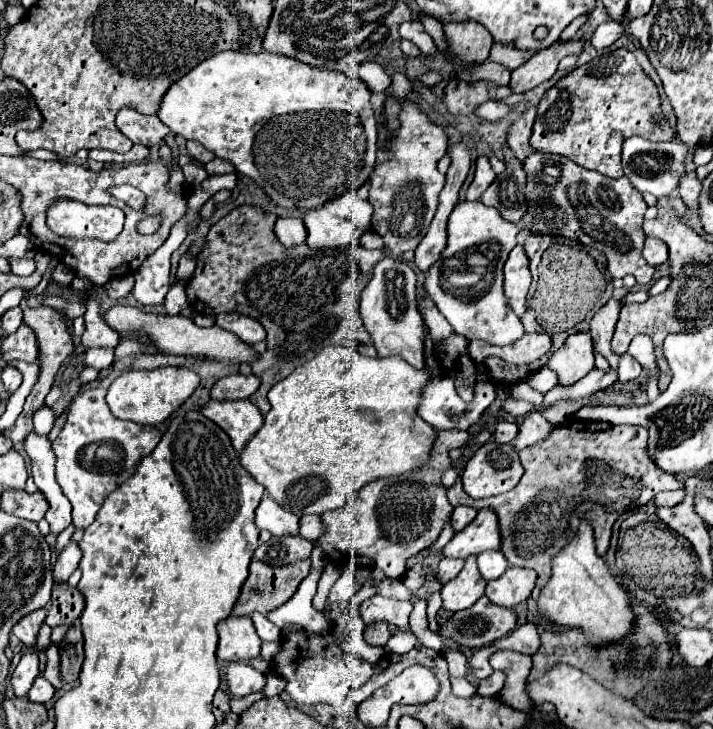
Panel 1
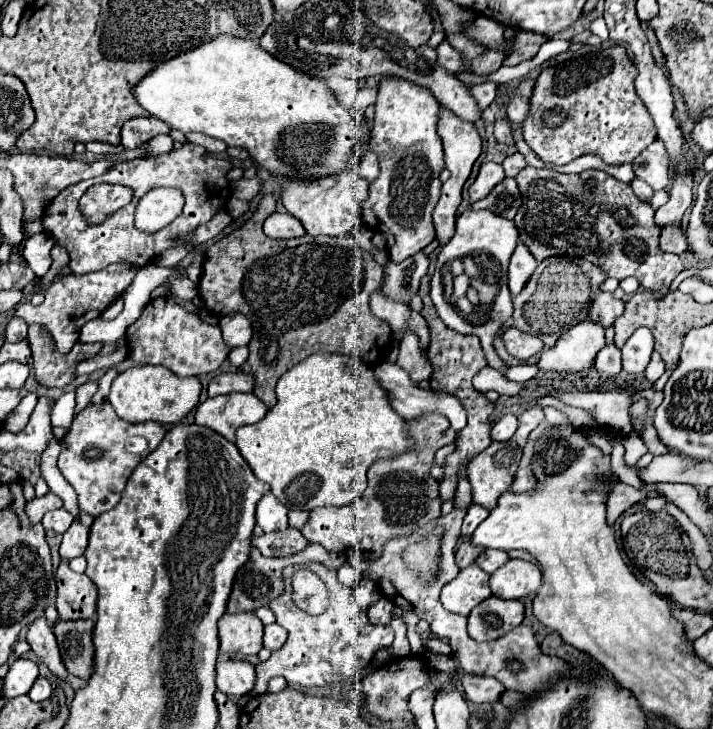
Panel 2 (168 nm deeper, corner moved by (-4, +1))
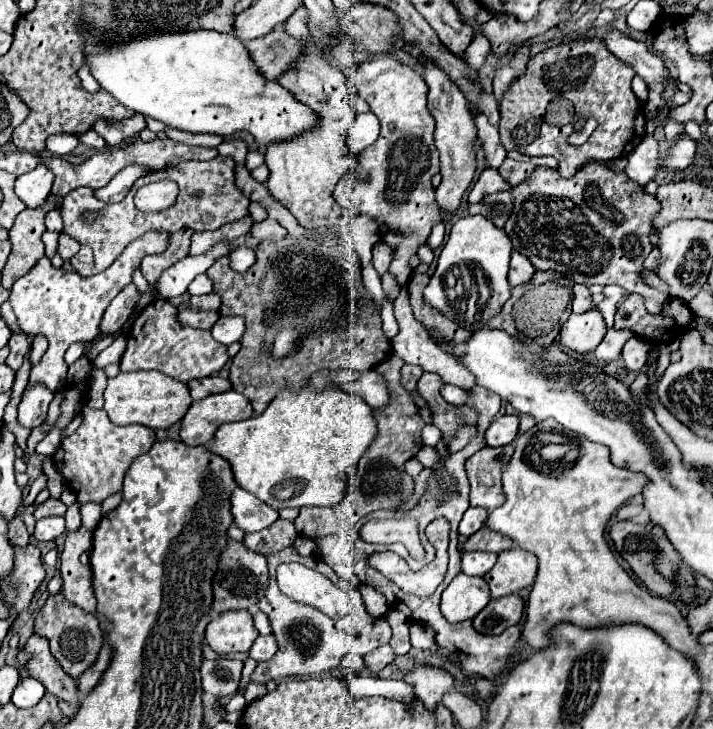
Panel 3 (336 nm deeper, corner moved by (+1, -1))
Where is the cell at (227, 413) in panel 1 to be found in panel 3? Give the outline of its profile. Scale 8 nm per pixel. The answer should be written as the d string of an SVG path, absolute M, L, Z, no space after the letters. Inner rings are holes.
M235 390L207 396L193 402L181 420L181 440L189 446L207 446L223 422L237 422L253 416L251 402Z

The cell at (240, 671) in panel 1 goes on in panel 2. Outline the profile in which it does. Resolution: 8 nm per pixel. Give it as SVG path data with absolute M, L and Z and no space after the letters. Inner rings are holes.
M224 660L216 664L216 688L228 696L246 696L254 682L254 666L246 660Z

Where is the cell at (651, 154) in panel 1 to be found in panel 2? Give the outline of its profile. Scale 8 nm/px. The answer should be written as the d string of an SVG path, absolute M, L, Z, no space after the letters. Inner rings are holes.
M654 140L646 150L634 160L636 178L650 184L654 190L666 188L670 184L670 158L662 140Z

